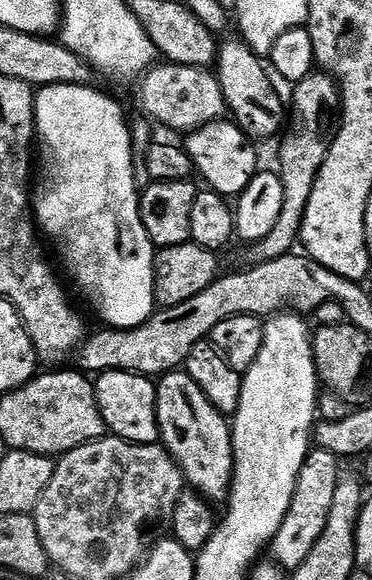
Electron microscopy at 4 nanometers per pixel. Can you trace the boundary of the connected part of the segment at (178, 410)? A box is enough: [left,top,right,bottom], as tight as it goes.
[155,369,235,500]

